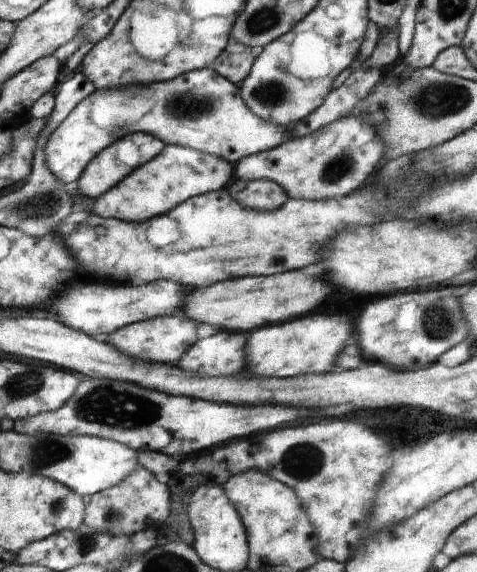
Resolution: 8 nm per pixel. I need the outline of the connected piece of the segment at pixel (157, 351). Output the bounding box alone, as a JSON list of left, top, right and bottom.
[106,315,198,365]

